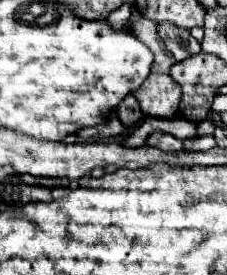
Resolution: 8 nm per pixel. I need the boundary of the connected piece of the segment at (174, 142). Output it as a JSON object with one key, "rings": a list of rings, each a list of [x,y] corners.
{"rings":[[[155,132],[153,136],[149,136],[147,140],[149,146],[155,146],[163,152],[179,152],[183,150],[183,140],[175,138],[175,136],[169,136],[169,134],[163,134],[163,132]]]}

